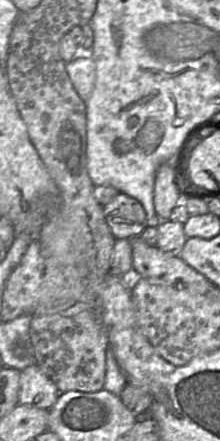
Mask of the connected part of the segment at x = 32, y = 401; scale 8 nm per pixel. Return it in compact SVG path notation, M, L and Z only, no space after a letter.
M36 364L20 371L18 405L50 410L58 396L56 385Z

